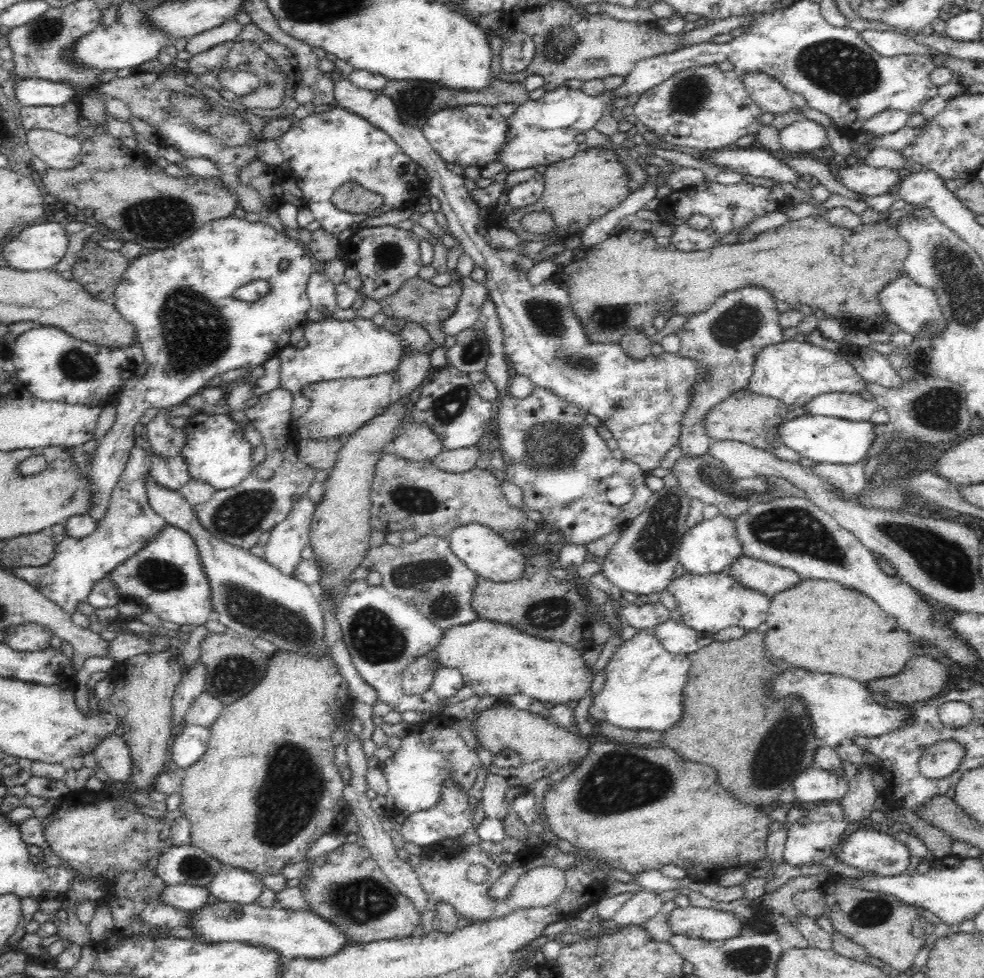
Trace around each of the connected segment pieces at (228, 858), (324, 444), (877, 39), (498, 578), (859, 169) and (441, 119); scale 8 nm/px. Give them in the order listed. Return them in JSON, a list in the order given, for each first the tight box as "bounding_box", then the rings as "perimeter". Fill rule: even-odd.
[{"bounding_box":[179,651,351,875],"perimeter":[[[289,651],[276,654],[268,662],[268,669],[266,669],[268,672],[260,680],[260,684],[256,684],[244,698],[225,705],[216,722],[209,726],[211,735],[204,756],[201,756],[192,766],[182,771],[182,790],[179,792],[182,803],[179,805],[179,809],[183,816],[191,822],[192,846],[204,850],[212,858],[219,860],[224,867],[240,868],[256,875],[276,875],[282,872],[284,866],[304,860],[306,852],[313,842],[316,842],[324,834],[330,835],[332,824],[336,824],[336,828],[338,828],[338,824],[344,822],[344,820],[340,820],[340,814],[344,812],[342,799],[346,781],[342,780],[340,775],[334,776],[334,778],[336,778],[336,782],[342,782],[342,784],[326,784],[326,782],[330,782],[328,780],[330,776],[326,774],[326,770],[328,770],[328,766],[330,768],[334,766],[334,750],[336,750],[330,736],[337,730],[337,724],[335,724],[334,717],[331,714],[336,710],[342,710],[351,700],[349,686],[346,679],[338,673],[337,667],[327,654],[324,657],[312,657],[301,653],[290,653]]]},{"bounding_box":[298,434,351,470],"perimeter":[[[343,434],[338,439],[299,439],[298,457],[301,461],[318,470],[331,470],[336,466],[338,450],[348,442],[351,434]]]},{"bounding_box":[859,30,936,57],"perimeter":[[[862,30],[859,33],[864,42],[881,56],[892,57],[910,54],[936,54],[930,47],[917,44],[914,40],[908,39],[902,32],[894,33],[893,31]]]},{"bounding_box":[449,524,527,582],"perimeter":[[[468,524],[456,528],[449,536],[452,553],[462,560],[478,577],[492,582],[513,582],[521,578],[526,568],[527,558],[514,543],[482,524]]]},{"bounding_box":[836,161,903,199],"perimeter":[[[852,161],[849,166],[840,169],[836,179],[846,188],[873,199],[882,195],[889,196],[890,189],[901,187],[903,182],[896,170],[873,168],[860,161]]]},{"bounding_box":[421,104,508,170],"perimeter":[[[468,104],[436,112],[428,118],[421,131],[436,154],[447,163],[454,162],[464,169],[475,166],[482,170],[490,162],[496,161],[496,156],[505,147],[508,124],[508,120],[498,113],[495,106]]]}]

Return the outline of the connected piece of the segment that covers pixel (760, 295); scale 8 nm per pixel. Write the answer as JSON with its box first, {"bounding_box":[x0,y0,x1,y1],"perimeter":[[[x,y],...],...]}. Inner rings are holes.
{"bounding_box":[676,286,783,458],"perimeter":[[[746,286],[746,288],[721,294],[706,312],[688,317],[686,323],[676,331],[681,340],[678,355],[692,357],[692,359],[702,363],[702,376],[694,384],[696,390],[690,396],[690,406],[688,406],[682,420],[679,446],[683,450],[683,456],[696,458],[696,456],[702,456],[710,448],[712,439],[706,435],[706,427],[704,426],[708,410],[728,395],[745,388],[750,376],[752,376],[752,370],[754,370],[754,354],[756,352],[760,352],[762,348],[766,348],[770,344],[783,341],[783,328],[780,326],[779,318],[776,300],[765,288]]]}

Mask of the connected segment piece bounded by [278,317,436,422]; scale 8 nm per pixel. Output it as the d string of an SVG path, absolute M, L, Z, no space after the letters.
M330 317L320 322L307 322L303 329L308 345L304 348L289 345L278 354L281 362L279 387L290 391L293 396L292 422L305 413L308 398L301 391L306 384L393 373L400 366L406 350L430 354L436 347L430 333L414 322L407 322L399 333L392 333L383 326L375 326L372 320L357 317L354 320L336 320Z

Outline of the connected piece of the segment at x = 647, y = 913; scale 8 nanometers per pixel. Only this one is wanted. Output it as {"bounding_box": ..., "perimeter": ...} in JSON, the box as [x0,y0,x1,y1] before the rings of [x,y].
{"bounding_box":[611,890,662,925],"perimeter":[[[649,890],[634,893],[611,918],[618,925],[644,924],[658,914],[662,900]]]}

